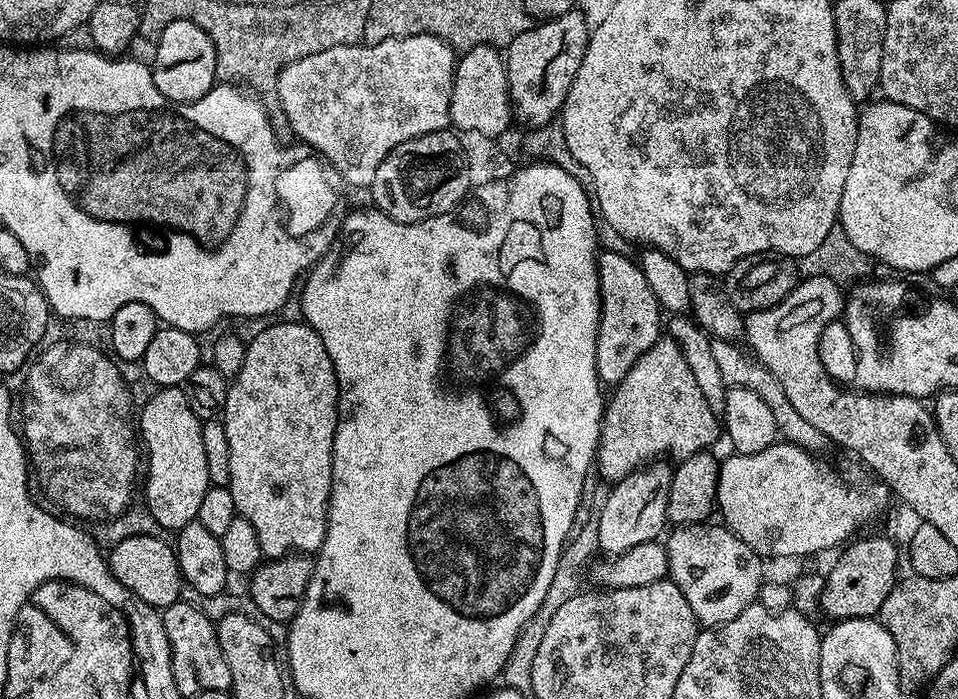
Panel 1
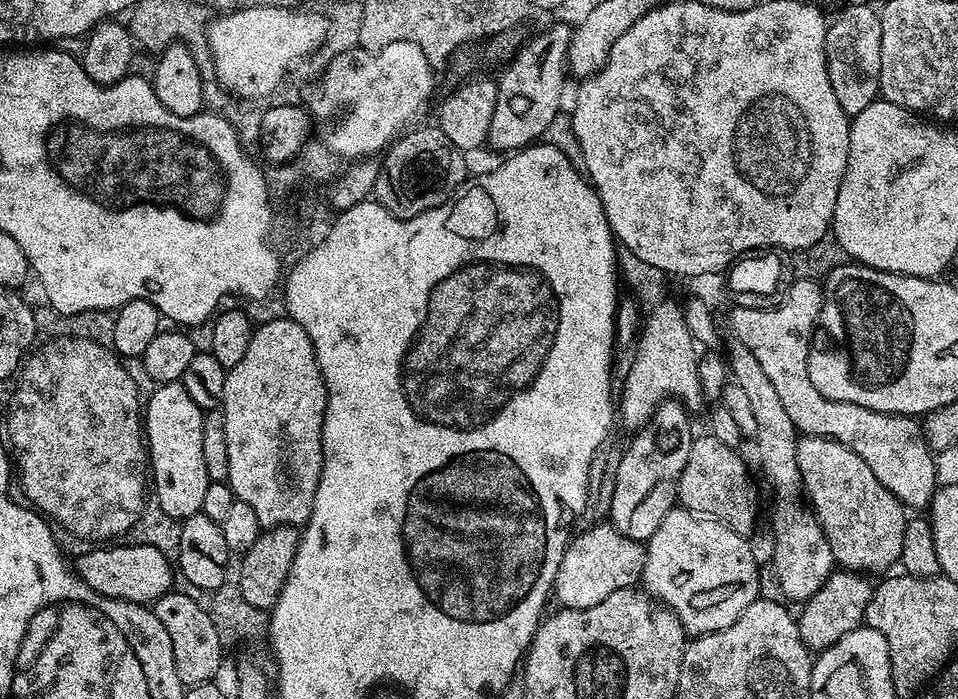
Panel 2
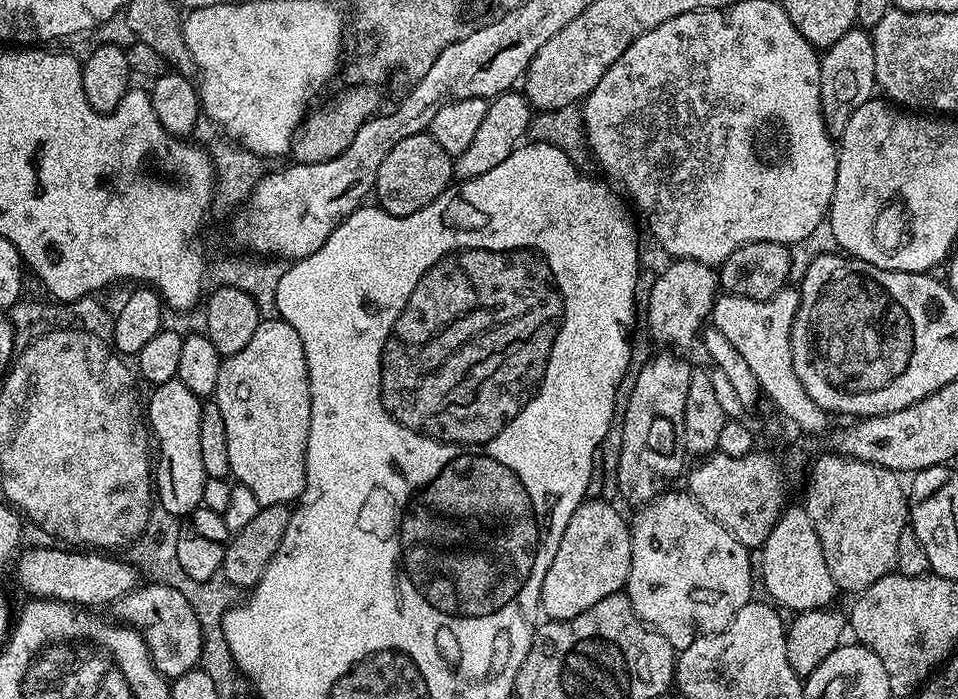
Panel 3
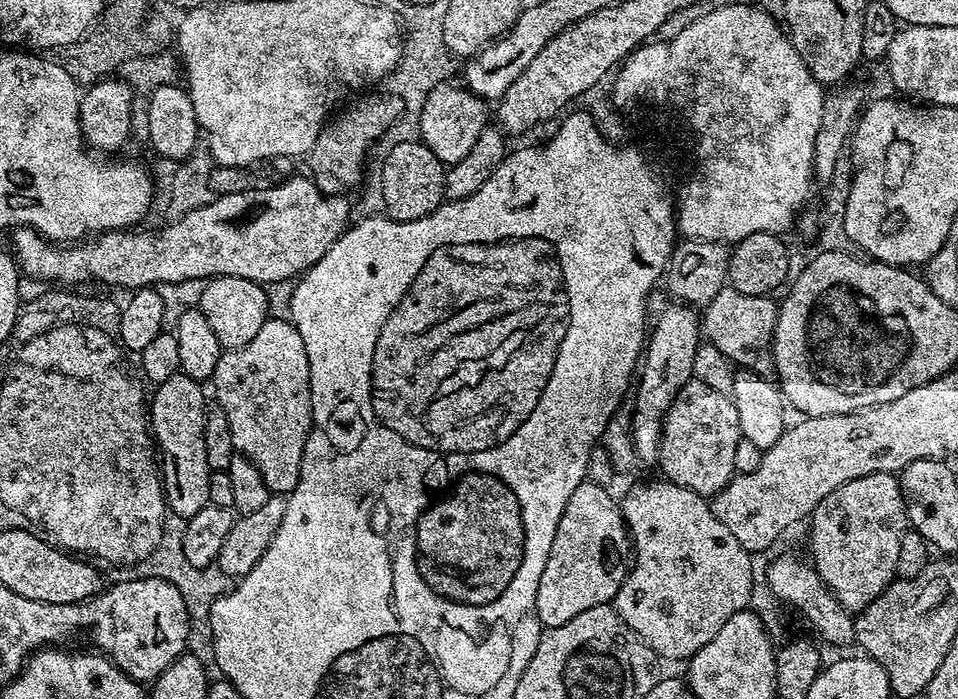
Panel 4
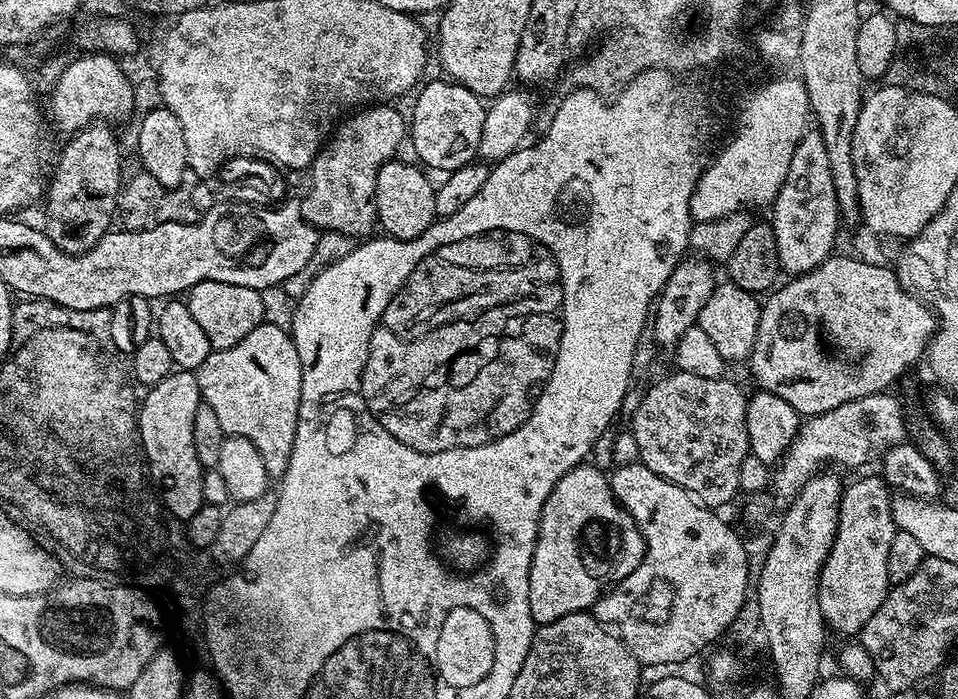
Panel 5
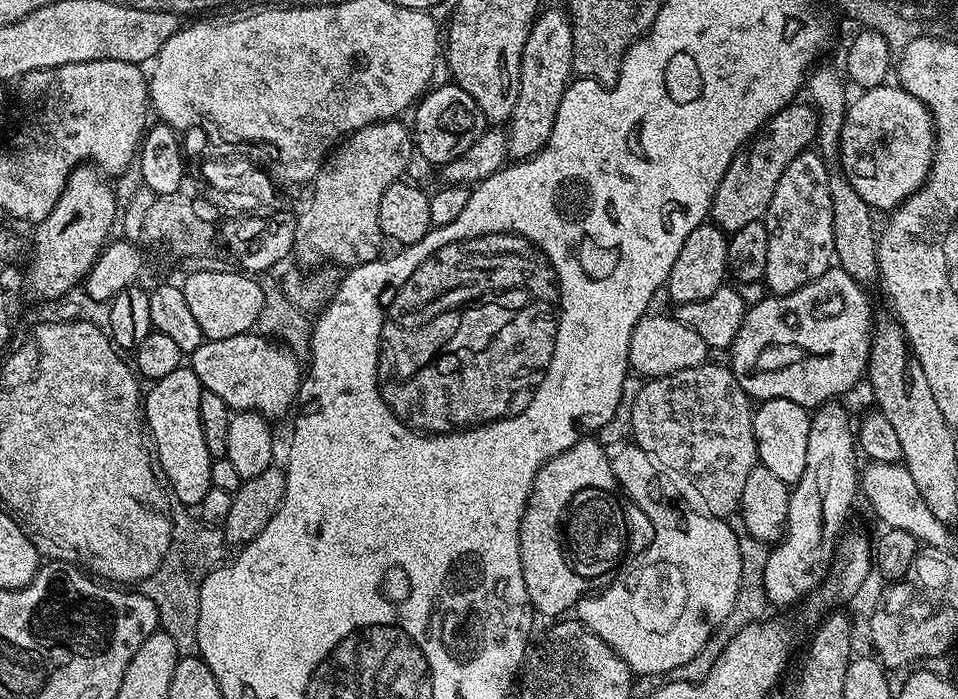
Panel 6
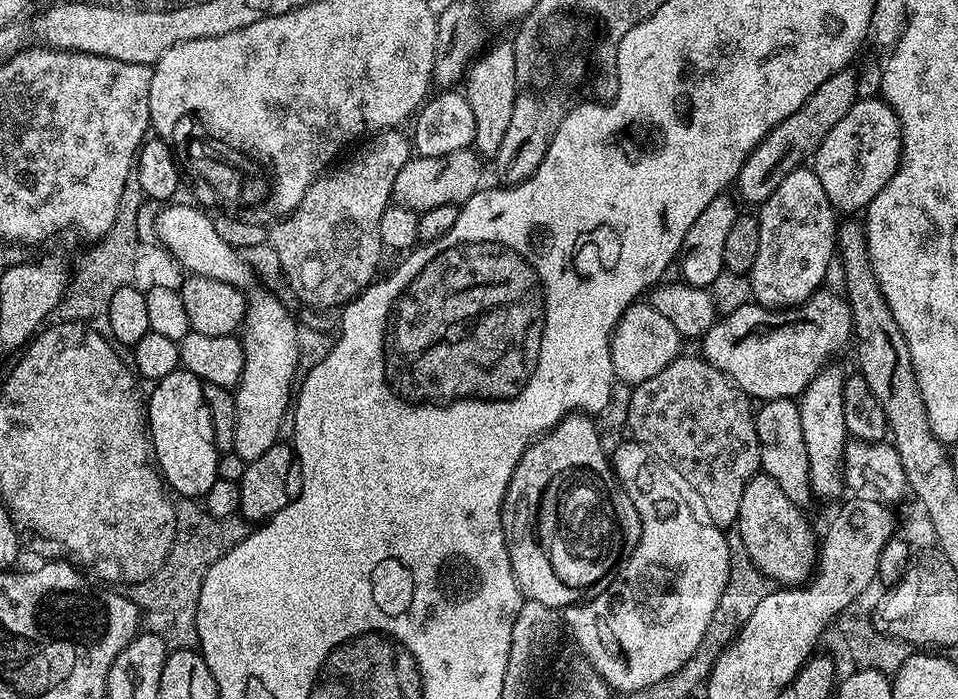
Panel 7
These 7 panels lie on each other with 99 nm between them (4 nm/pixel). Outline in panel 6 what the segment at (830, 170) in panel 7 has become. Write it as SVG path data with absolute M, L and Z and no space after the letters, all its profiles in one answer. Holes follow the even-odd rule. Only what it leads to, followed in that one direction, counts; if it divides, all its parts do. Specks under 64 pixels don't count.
M885 82L876 88L865 88L860 97L853 99L848 106L848 116L840 135L839 171L848 179L850 186L866 198L874 210L891 210L900 205L907 196L912 196L924 185L928 171L932 168L934 151L934 129L928 108L918 98L914 98L905 88Z

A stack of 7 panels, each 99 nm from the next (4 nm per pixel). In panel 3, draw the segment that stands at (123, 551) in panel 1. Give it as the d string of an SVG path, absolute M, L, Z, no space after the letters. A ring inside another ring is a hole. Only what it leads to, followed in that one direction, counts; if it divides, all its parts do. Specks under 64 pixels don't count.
M60 546L52 547L56 548L25 547L15 561L16 576L20 579L21 586L32 592L28 594L33 597L62 600L89 610L100 610L103 604L115 605L117 600L121 600L138 587L137 569L124 560L95 550L65 550Z

